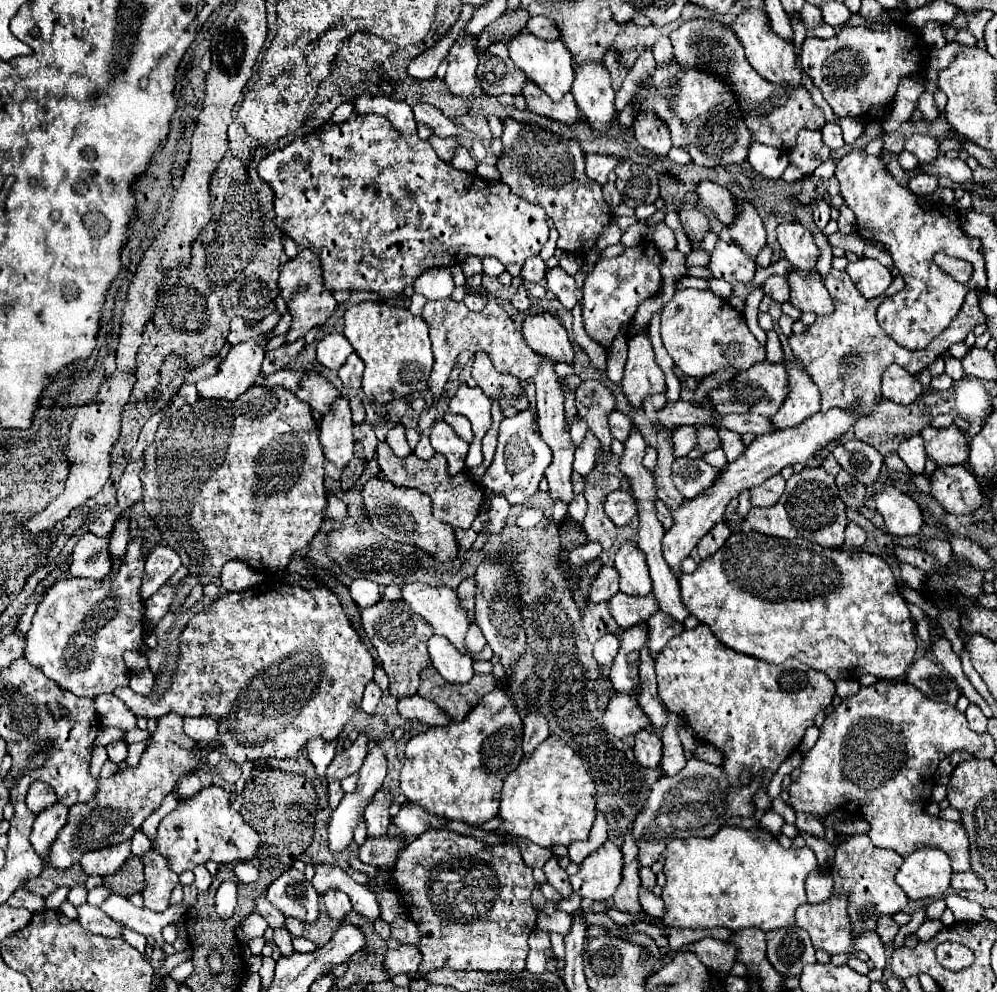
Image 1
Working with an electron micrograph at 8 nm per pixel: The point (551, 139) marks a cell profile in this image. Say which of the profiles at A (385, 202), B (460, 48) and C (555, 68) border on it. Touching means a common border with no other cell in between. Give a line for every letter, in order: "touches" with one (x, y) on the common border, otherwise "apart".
A: touches (524, 198)
B: apart
C: apart

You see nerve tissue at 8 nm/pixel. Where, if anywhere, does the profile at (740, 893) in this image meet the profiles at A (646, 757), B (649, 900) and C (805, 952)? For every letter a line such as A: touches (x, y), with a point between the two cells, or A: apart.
A: apart
B: touches (663, 905)
C: touches (780, 927)

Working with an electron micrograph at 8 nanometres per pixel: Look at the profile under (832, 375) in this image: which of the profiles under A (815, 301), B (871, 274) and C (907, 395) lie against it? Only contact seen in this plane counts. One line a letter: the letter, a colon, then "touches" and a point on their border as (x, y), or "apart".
A: touches (829, 297)
B: touches (859, 290)
C: touches (889, 366)

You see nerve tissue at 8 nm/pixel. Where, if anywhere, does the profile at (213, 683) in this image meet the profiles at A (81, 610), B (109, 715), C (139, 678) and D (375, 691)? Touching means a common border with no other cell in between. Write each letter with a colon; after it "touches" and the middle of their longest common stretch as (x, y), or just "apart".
A: touches (119, 686)
B: touches (124, 704)
C: touches (136, 692)
D: touches (363, 692)

